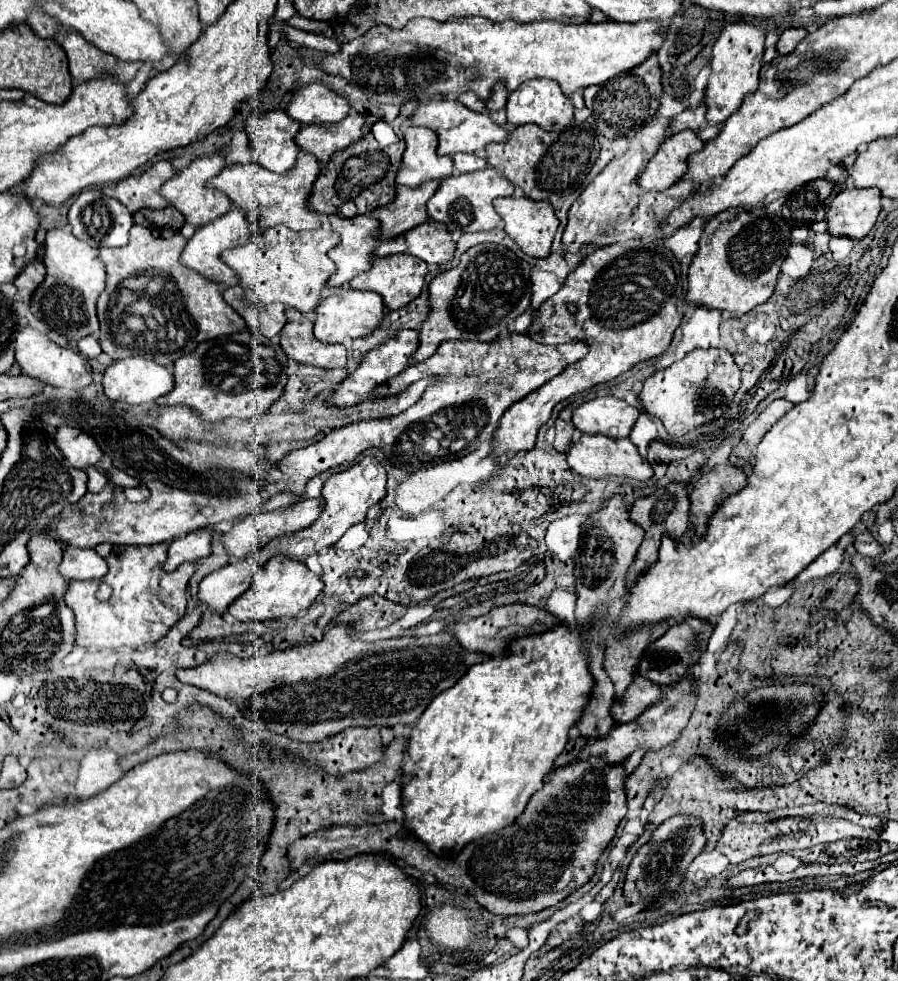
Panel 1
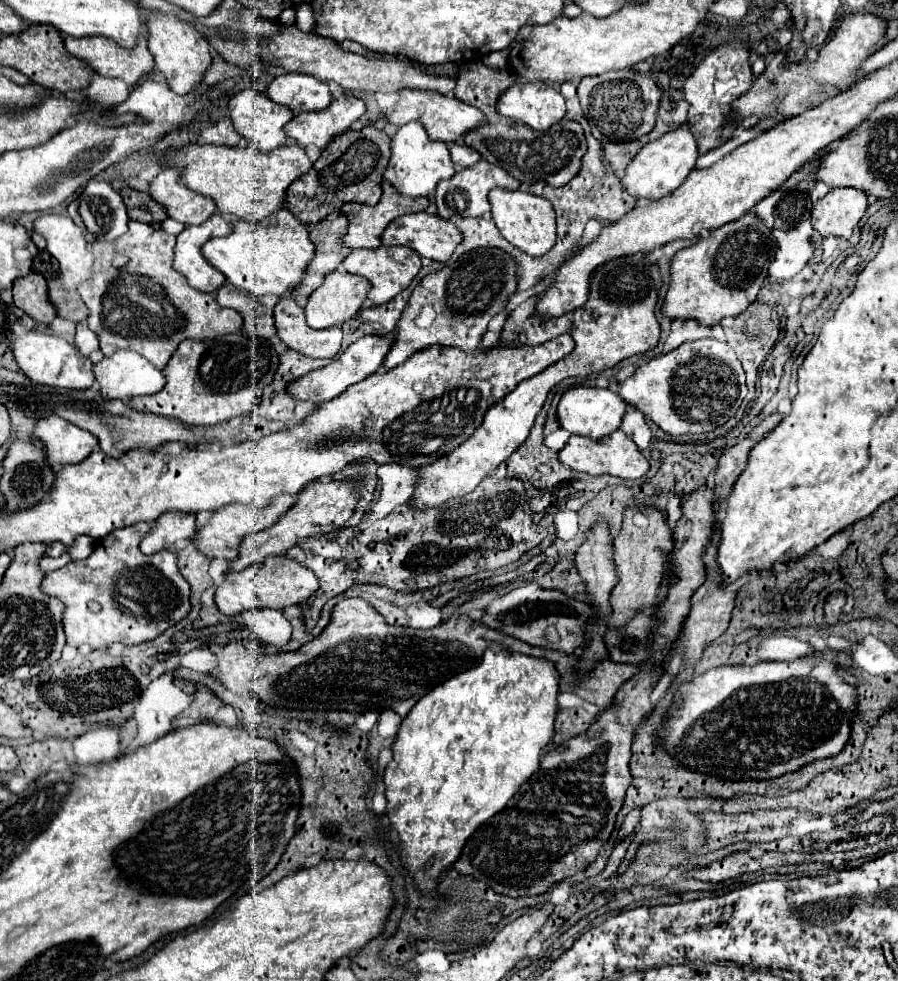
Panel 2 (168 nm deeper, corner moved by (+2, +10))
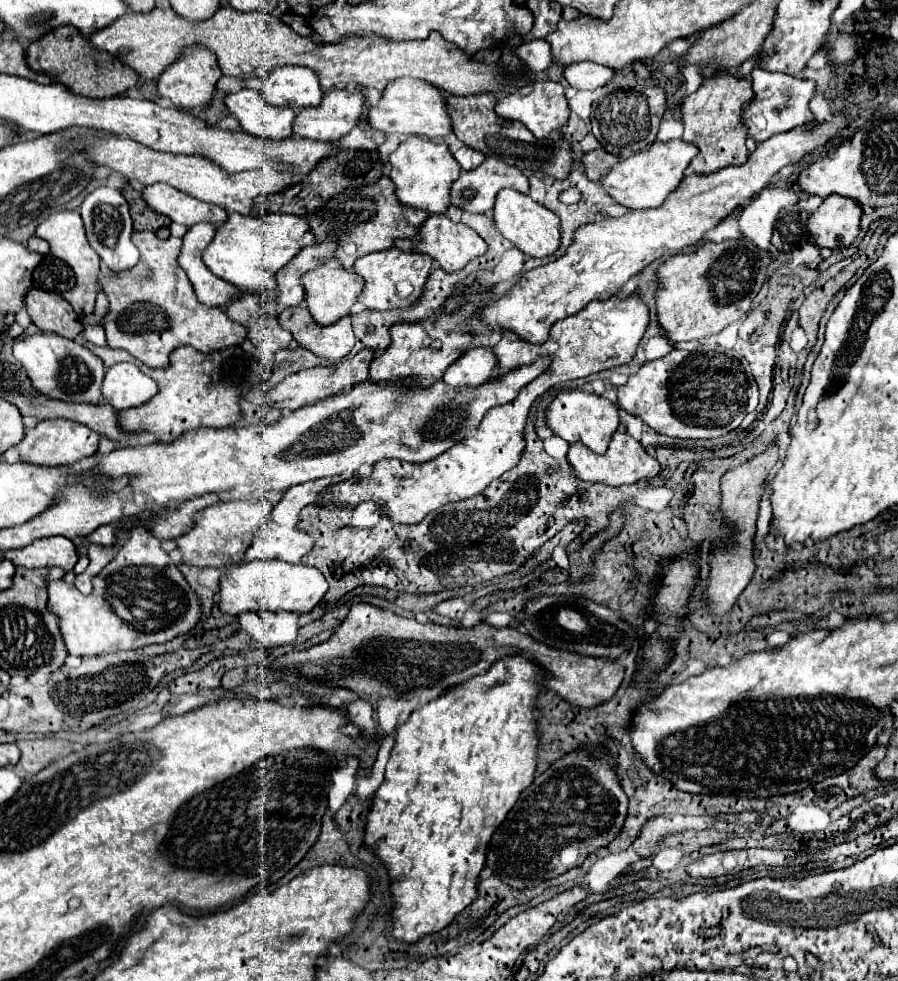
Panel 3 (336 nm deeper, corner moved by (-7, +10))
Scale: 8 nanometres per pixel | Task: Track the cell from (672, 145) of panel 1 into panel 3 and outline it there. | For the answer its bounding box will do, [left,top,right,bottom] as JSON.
[604,138,698,210]

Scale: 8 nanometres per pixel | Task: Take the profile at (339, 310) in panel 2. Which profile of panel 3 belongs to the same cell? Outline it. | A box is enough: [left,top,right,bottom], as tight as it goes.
[304,258,364,326]

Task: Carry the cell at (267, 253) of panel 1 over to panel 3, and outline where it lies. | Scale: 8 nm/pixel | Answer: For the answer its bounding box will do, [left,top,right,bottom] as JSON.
[202,213,310,292]

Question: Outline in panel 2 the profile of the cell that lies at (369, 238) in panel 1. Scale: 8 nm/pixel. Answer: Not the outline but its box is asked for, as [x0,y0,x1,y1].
[291,214,347,298]

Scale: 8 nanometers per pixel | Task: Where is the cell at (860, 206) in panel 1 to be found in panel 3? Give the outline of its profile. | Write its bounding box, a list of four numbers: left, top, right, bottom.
[808,194,862,250]

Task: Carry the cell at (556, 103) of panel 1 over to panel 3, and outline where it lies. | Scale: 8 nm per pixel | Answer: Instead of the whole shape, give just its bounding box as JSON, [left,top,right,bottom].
[494,80,570,138]

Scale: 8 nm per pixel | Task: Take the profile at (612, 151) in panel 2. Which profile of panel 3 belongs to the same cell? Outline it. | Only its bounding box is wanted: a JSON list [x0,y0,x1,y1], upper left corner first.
[582,148,620,180]

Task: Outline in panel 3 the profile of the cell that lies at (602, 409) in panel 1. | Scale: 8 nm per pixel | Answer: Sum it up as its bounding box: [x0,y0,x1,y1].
[548,390,620,454]

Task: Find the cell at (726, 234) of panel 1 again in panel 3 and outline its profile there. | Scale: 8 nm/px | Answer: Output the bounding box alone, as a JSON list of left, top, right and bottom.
[656,242,776,344]

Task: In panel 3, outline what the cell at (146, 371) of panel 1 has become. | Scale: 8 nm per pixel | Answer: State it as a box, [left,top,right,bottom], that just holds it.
[102,362,160,410]

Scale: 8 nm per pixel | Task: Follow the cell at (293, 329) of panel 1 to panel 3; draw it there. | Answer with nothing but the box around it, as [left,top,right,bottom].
[278,306,354,362]

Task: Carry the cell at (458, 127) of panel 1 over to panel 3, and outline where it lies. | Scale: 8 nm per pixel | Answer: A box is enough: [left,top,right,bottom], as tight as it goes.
[368,78,452,140]

